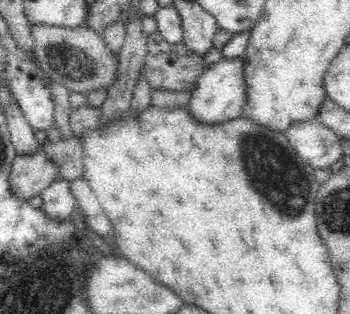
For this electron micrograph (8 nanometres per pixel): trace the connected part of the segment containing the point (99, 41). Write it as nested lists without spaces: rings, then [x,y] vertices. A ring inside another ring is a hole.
[[[31,25],[35,53],[40,68],[72,93],[90,94],[97,88],[108,90],[118,81],[119,54],[106,43],[104,36],[89,26],[75,28]]]

